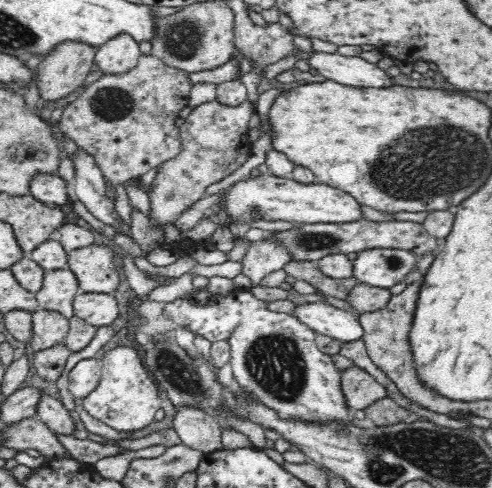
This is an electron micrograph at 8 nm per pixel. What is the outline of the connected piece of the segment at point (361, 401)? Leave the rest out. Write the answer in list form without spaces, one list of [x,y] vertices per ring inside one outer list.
[[[356,366],[341,372],[341,387],[347,405],[354,410],[365,410],[373,402],[386,397],[384,385]]]

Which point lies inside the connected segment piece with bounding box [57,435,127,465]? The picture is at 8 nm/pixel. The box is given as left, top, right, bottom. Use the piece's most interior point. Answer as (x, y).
(87, 451)

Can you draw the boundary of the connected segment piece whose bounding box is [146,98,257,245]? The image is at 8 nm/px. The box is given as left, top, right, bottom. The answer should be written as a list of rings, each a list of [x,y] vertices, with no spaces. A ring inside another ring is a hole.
[[[215,98],[192,108],[185,118],[184,124],[179,127],[180,152],[174,158],[158,164],[152,184],[146,190],[150,204],[146,216],[153,228],[162,231],[162,244],[172,245],[177,243],[181,239],[180,234],[182,232],[176,228],[174,223],[179,215],[190,208],[191,204],[194,204],[198,199],[206,196],[205,190],[210,184],[230,176],[250,157],[252,143],[248,140],[249,124],[250,118],[256,110],[257,101],[250,98],[246,98],[246,100],[234,106],[226,106]]]

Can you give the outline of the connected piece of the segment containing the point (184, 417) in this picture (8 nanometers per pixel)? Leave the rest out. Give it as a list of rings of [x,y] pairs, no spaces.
[[[187,404],[177,407],[173,424],[184,445],[200,450],[204,454],[222,449],[220,443],[222,430],[215,416],[204,412],[204,409],[200,410]]]

